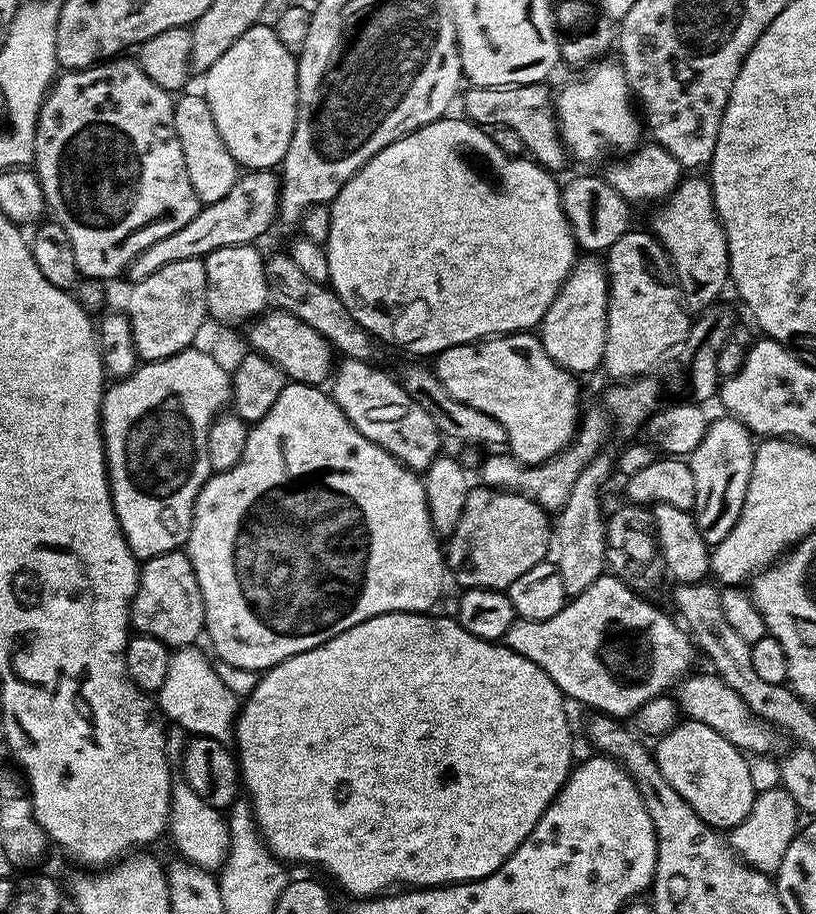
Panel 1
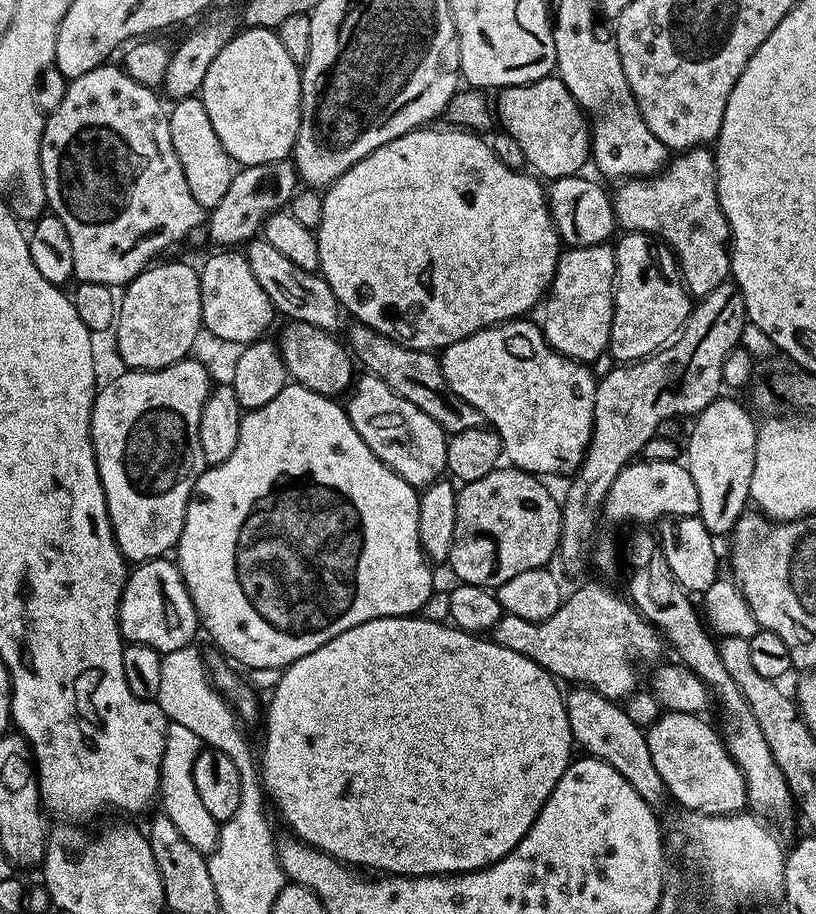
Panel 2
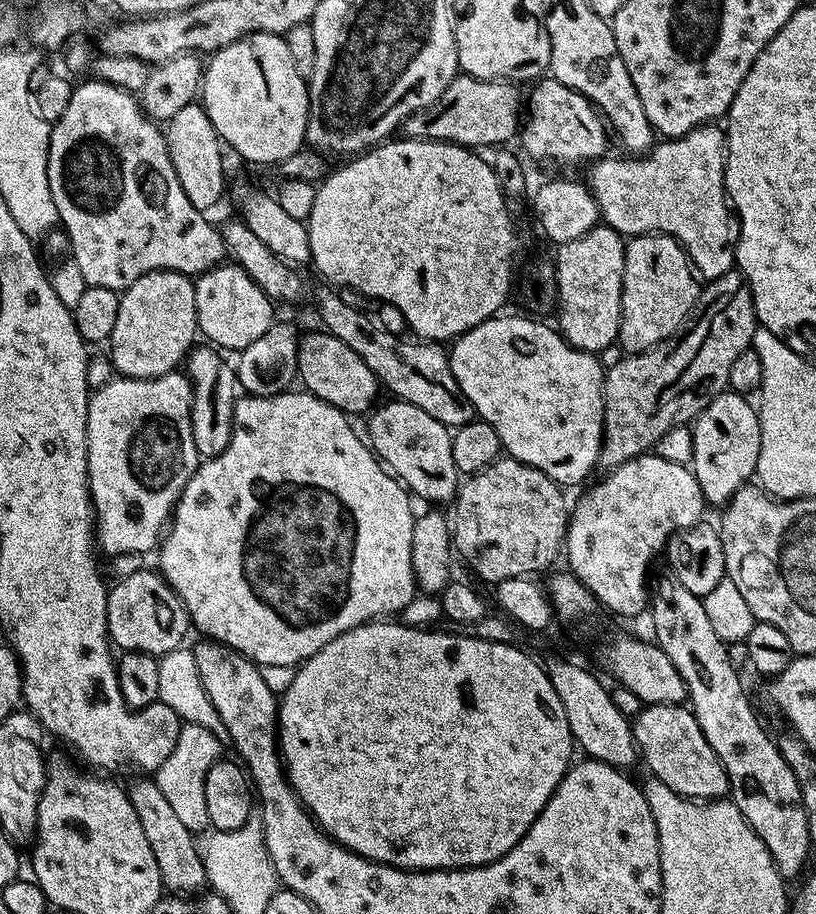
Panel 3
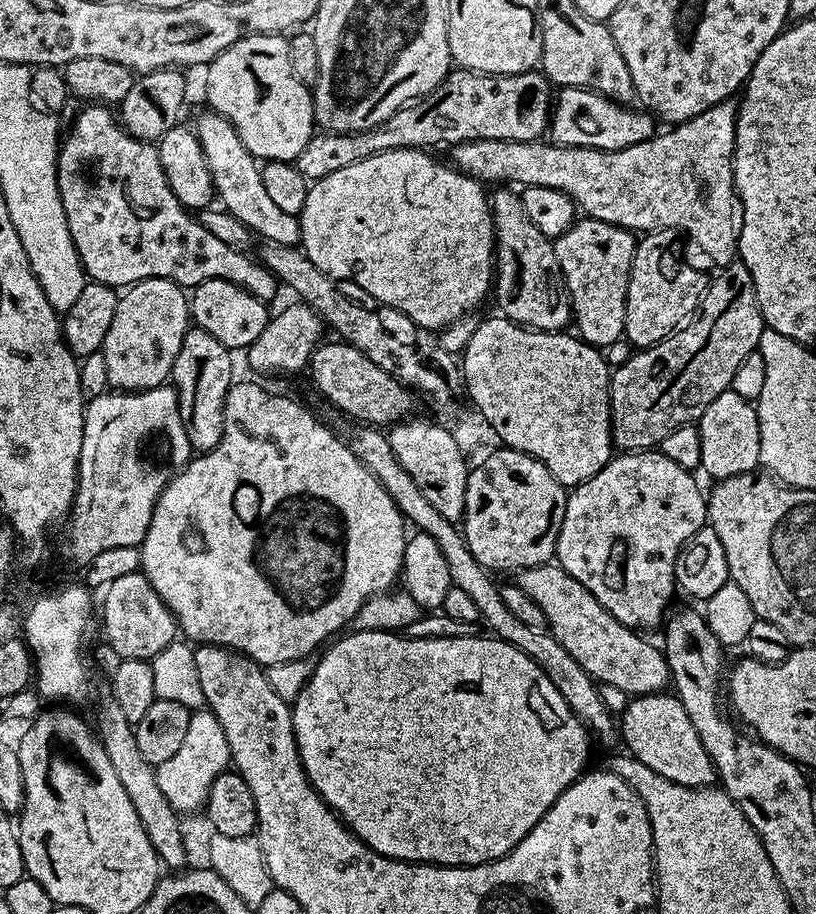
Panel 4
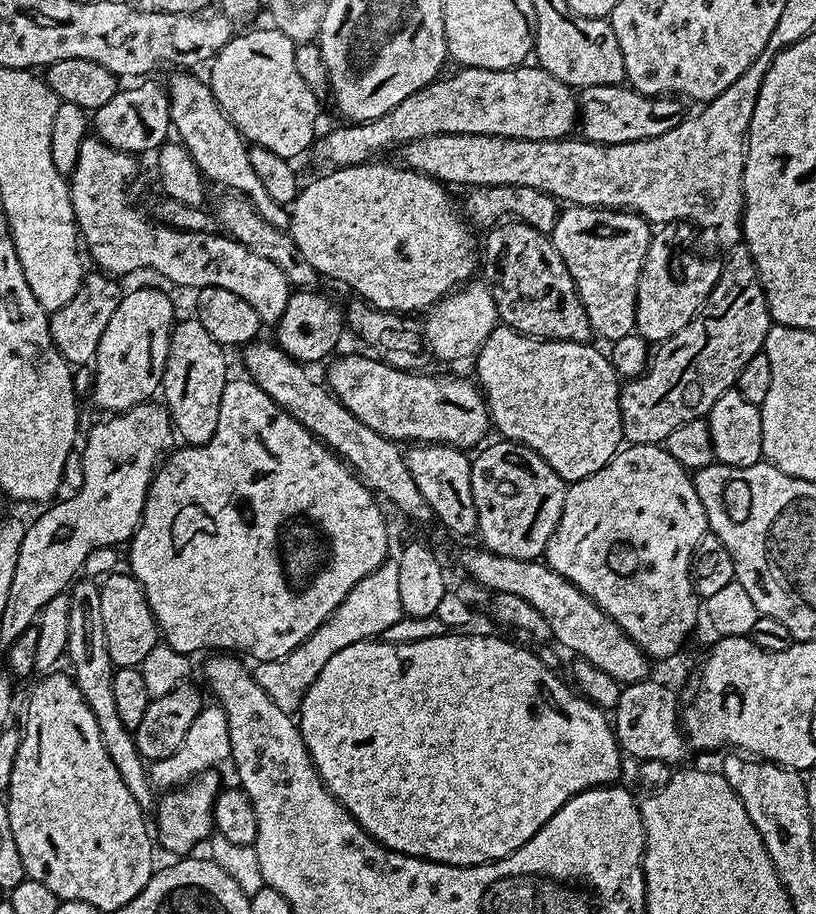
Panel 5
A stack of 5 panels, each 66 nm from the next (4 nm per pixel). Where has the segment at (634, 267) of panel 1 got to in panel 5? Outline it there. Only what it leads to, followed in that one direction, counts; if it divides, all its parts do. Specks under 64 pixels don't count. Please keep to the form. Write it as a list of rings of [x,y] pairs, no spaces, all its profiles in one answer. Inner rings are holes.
[[[687,222],[665,224],[655,231],[654,239],[646,250],[647,257],[642,262],[638,278],[638,323],[635,334],[647,342],[663,341],[686,327],[704,307],[706,298],[712,293],[714,281],[720,277],[719,263],[708,264],[706,257],[692,252],[688,233],[693,230],[693,225]]]

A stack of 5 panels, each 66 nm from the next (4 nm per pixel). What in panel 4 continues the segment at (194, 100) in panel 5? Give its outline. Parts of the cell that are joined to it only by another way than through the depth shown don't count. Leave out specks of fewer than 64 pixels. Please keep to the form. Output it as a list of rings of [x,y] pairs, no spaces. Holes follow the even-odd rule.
[[[204,110],[204,113],[194,121],[194,127],[198,142],[202,142],[215,195],[224,211],[234,214],[234,218],[238,218],[238,222],[246,225],[249,232],[257,237],[262,236],[260,238],[267,243],[299,245],[299,219],[285,214],[267,196],[266,186],[262,186],[260,164],[256,157],[250,154],[250,150],[242,146],[242,138],[238,138],[236,127],[225,116],[211,110]]]

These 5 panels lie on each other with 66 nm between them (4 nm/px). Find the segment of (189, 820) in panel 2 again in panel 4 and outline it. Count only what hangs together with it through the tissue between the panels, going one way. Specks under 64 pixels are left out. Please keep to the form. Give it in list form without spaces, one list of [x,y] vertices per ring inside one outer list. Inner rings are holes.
[[[207,710],[192,712],[190,726],[186,726],[186,734],[182,737],[182,746],[172,757],[166,758],[166,762],[155,765],[158,787],[161,788],[166,802],[174,806],[177,814],[184,812],[196,812],[205,807],[208,802],[208,791],[218,778],[229,767],[228,743],[226,734],[222,734],[222,726],[218,718]]]

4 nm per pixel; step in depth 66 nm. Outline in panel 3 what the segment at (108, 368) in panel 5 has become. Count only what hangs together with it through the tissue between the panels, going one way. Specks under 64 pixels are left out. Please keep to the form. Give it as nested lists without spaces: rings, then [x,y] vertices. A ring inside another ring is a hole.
[[[151,272],[119,293],[117,318],[106,350],[121,377],[149,380],[177,371],[197,340],[193,277],[180,272]]]

